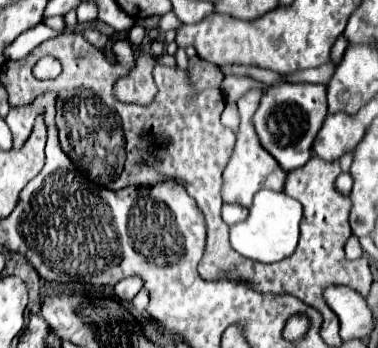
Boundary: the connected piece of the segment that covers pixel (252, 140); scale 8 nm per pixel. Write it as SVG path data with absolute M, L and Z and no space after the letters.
M240 99L238 101L238 111L240 111L240 127L236 133L236 145L232 151L232 157L224 169L224 189L222 197L226 203L240 203L244 207L252 205L252 197L260 189L272 189L272 191L284 191L284 181L286 181L286 171L274 161L266 149L262 149L258 135L254 133L254 123L252 117L258 109L258 99Z

